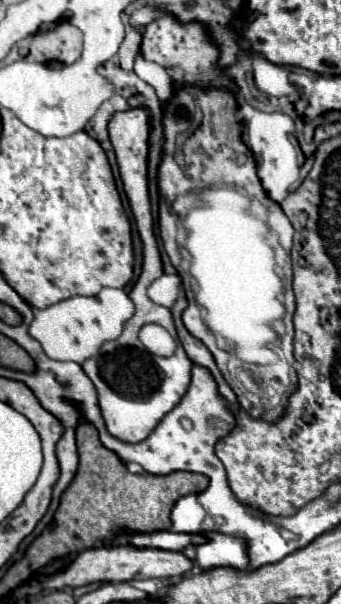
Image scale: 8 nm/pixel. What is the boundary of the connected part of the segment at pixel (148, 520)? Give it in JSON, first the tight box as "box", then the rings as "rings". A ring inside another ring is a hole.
{"box":[22,421,208,573],"rings":[[[80,421],[78,425],[76,443],[80,467],[70,487],[62,495],[60,507],[54,515],[54,527],[44,531],[46,535],[40,535],[42,539],[36,539],[22,559],[30,573],[36,573],[44,565],[48,565],[48,549],[52,559],[56,561],[62,557],[74,557],[80,551],[94,547],[96,543],[112,543],[122,533],[164,531],[170,527],[170,511],[174,503],[184,495],[200,493],[208,487],[208,479],[204,475],[190,471],[174,471],[170,475],[132,475],[112,451],[102,447],[98,431],[86,421]],[[96,483],[114,483],[116,491],[96,491]]]}

